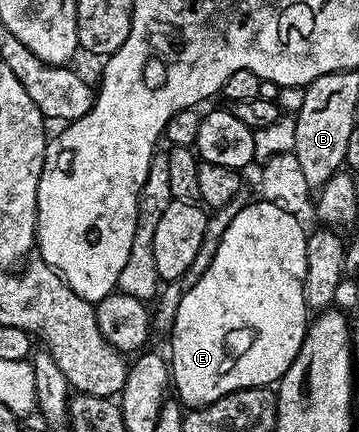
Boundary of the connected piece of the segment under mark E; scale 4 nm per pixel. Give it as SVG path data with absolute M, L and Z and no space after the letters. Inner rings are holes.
M256 199L238 211L234 219L230 222L230 227L222 234L221 242L218 244L218 251L214 251L214 261L210 267L206 267L206 273L186 295L182 296L182 301L178 305L176 322L174 322L170 334L172 341L172 353L170 352L170 381L174 386L174 393L185 406L199 407L209 405L222 395L230 395L239 389L258 389L261 387L272 387L279 382L281 377L286 375L290 363L298 355L298 351L304 342L304 336L308 333L310 324L310 310L304 298L304 276L306 275L306 243L308 233L301 218L290 211L284 211L276 207L273 202L263 199Z

